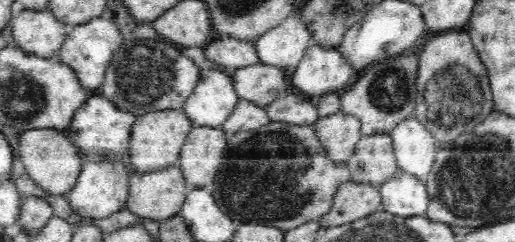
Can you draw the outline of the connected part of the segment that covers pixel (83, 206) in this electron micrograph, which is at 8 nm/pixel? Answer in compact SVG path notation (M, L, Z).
M123 160L82 163L81 172L75 186L69 192L63 193L75 213L87 217L102 219L124 208L129 194L129 178L131 168Z

